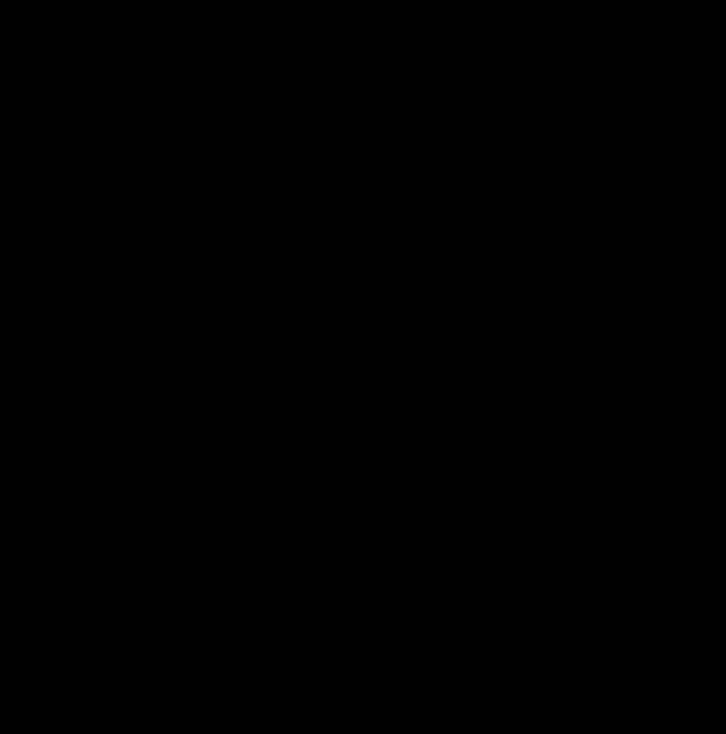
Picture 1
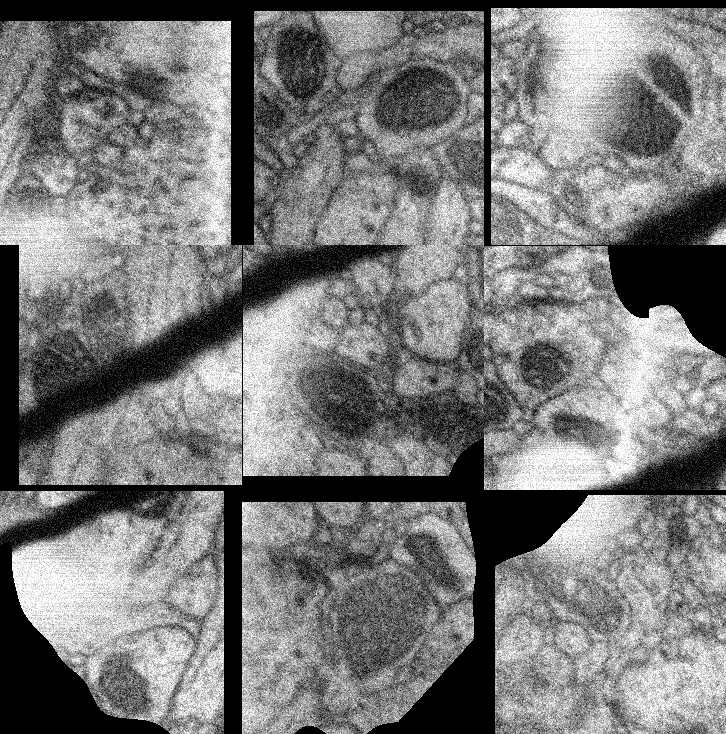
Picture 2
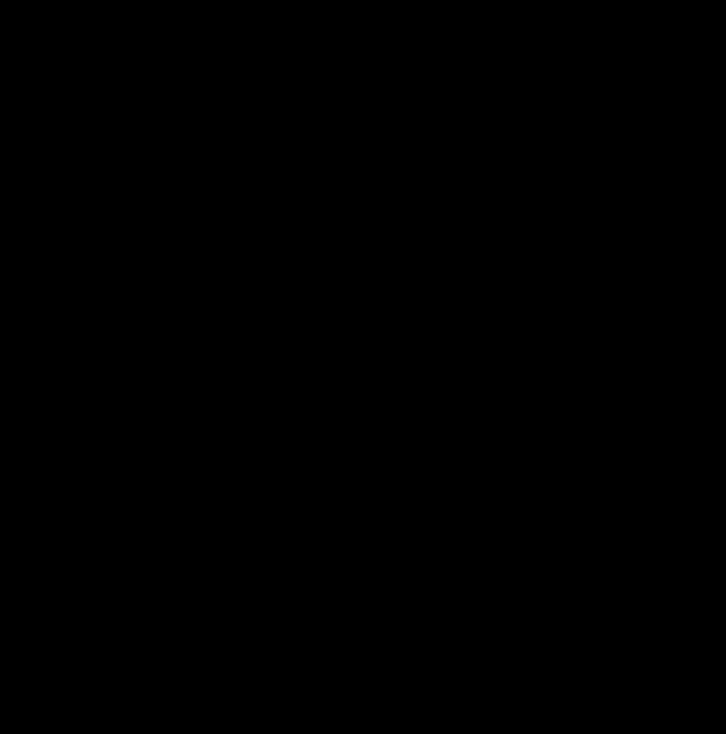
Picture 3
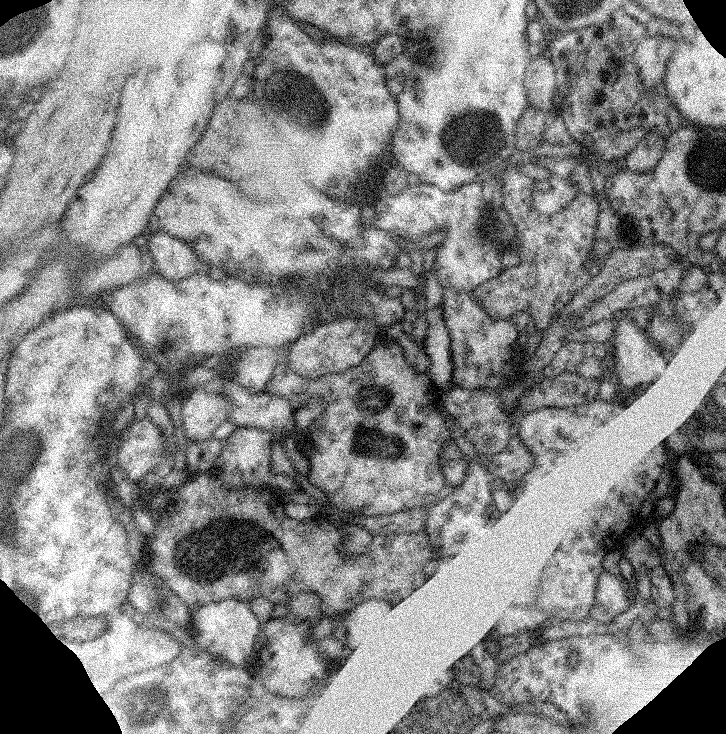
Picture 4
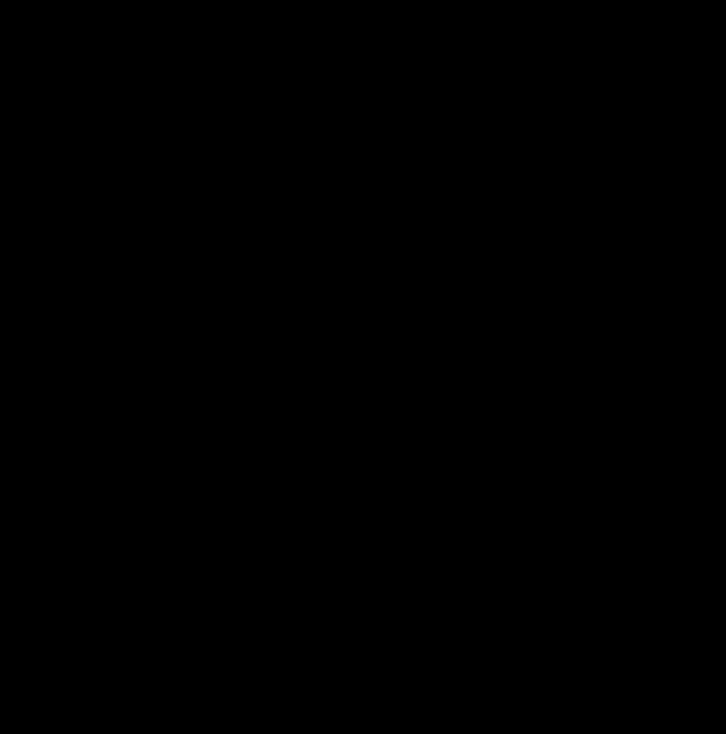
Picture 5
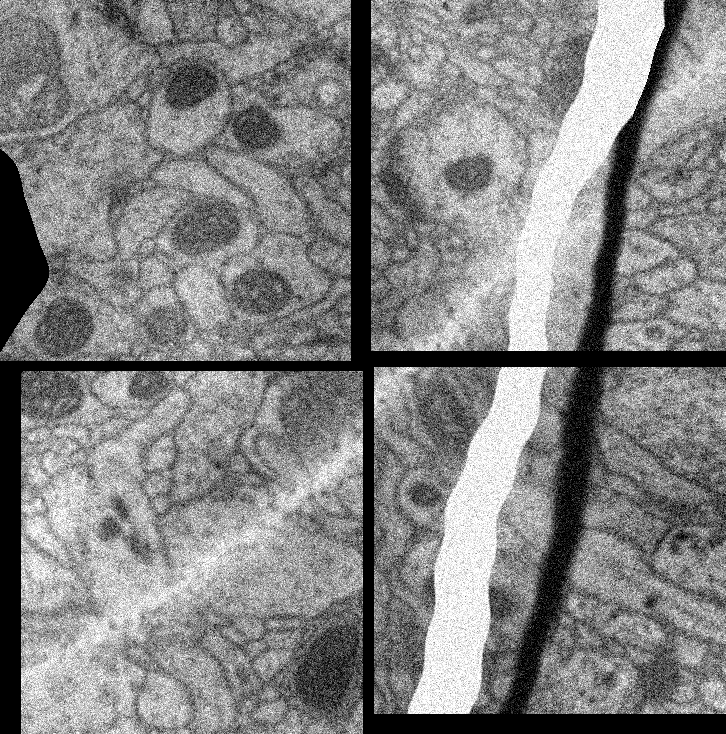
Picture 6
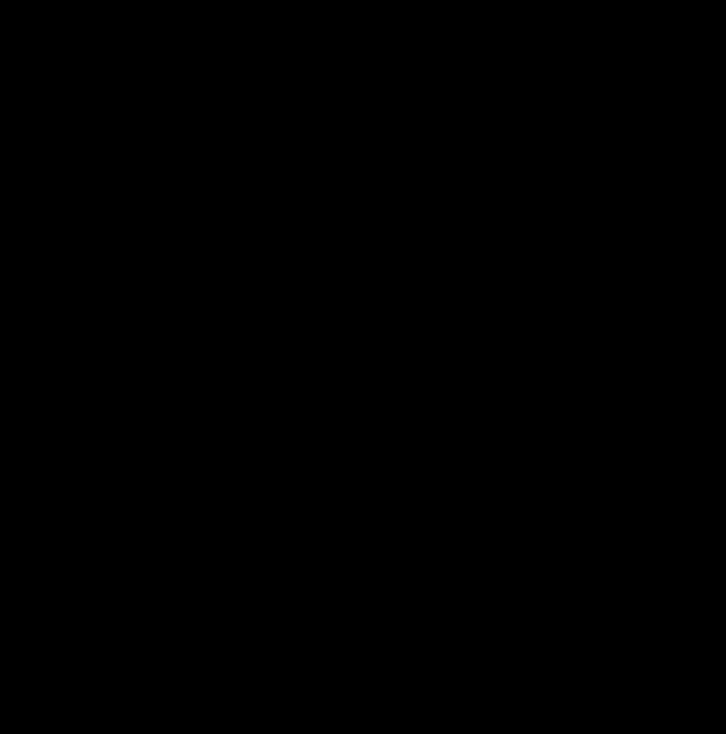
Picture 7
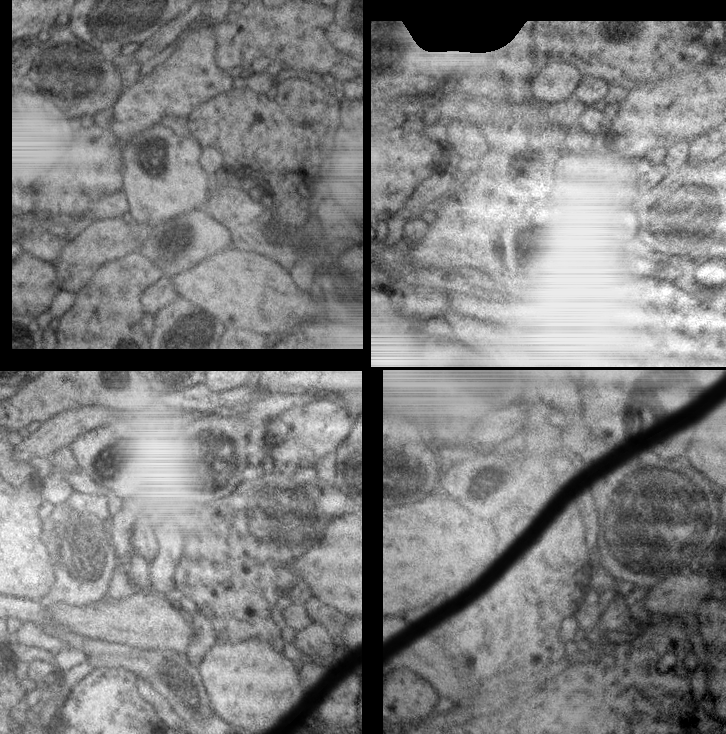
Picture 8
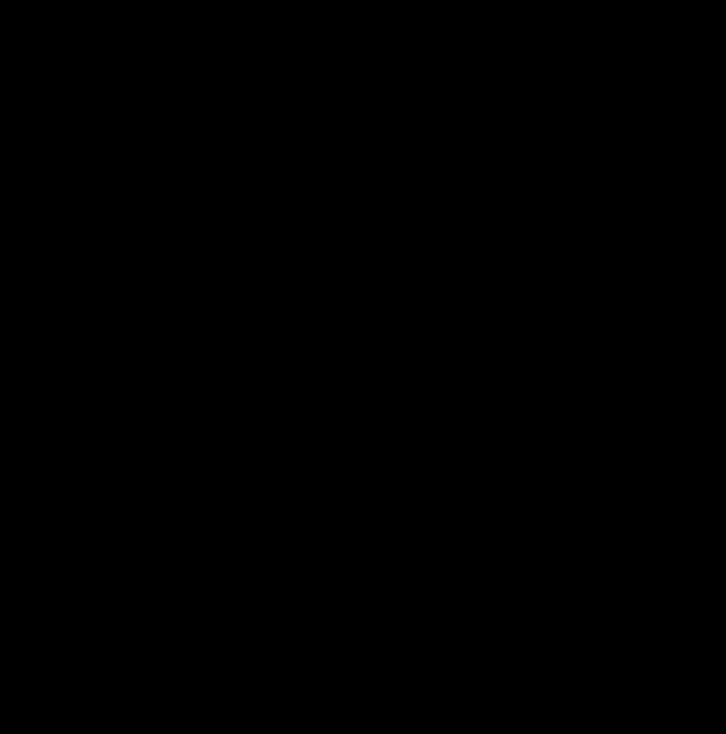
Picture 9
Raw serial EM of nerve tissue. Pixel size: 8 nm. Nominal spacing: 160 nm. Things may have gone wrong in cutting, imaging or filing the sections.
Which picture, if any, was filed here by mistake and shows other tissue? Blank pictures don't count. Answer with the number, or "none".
4

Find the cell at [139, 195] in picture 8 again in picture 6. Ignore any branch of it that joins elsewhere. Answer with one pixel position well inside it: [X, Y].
[191, 106]

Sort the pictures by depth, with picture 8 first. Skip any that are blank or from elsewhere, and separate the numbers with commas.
8, 2, 6

